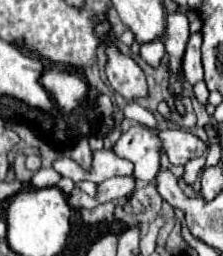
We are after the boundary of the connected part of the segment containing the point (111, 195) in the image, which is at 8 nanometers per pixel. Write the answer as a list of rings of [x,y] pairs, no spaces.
[[[112,177],[104,183],[98,185],[98,195],[96,199],[100,203],[106,203],[106,201],[116,201],[116,199],[124,199],[128,195],[134,193],[134,187],[136,187],[136,179],[134,177]]]

